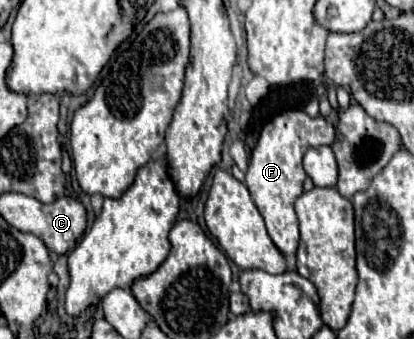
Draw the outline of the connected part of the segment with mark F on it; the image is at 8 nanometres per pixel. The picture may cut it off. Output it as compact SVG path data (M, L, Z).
M286 111L264 125L258 143L252 151L252 159L246 171L246 187L266 221L266 231L272 243L282 251L286 259L294 259L298 247L298 219L294 213L294 201L302 193L302 183L306 179L302 157L310 147L332 145L336 139L336 129L324 119L310 119L304 111Z

